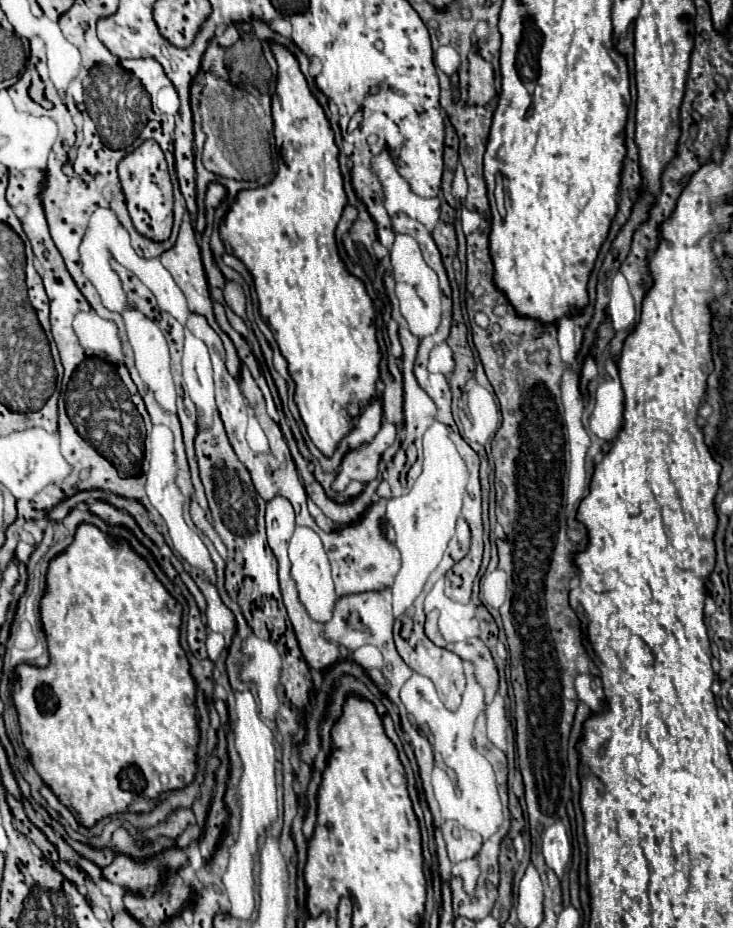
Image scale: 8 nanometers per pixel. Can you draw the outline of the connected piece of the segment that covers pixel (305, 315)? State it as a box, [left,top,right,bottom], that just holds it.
[220,43,380,455]

